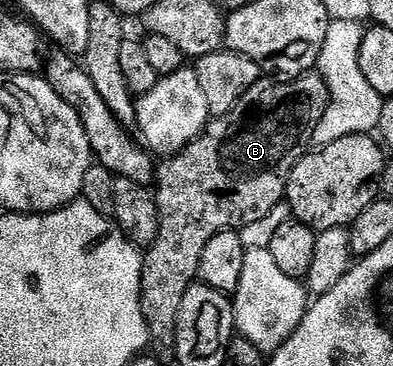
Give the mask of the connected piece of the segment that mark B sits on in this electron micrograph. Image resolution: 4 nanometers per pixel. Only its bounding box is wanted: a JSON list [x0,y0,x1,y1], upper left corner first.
[141,74,328,350]

